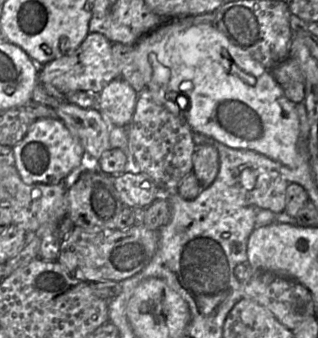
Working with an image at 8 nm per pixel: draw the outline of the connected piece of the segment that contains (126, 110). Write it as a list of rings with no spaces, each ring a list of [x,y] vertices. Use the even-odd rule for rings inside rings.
[[[111,81],[98,96],[99,112],[103,119],[115,126],[128,126],[137,105],[138,92],[127,81]]]

